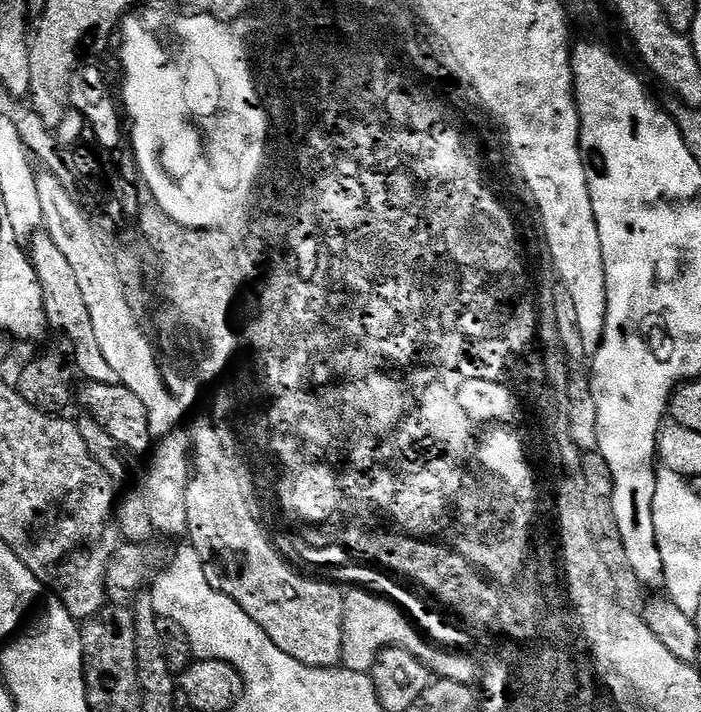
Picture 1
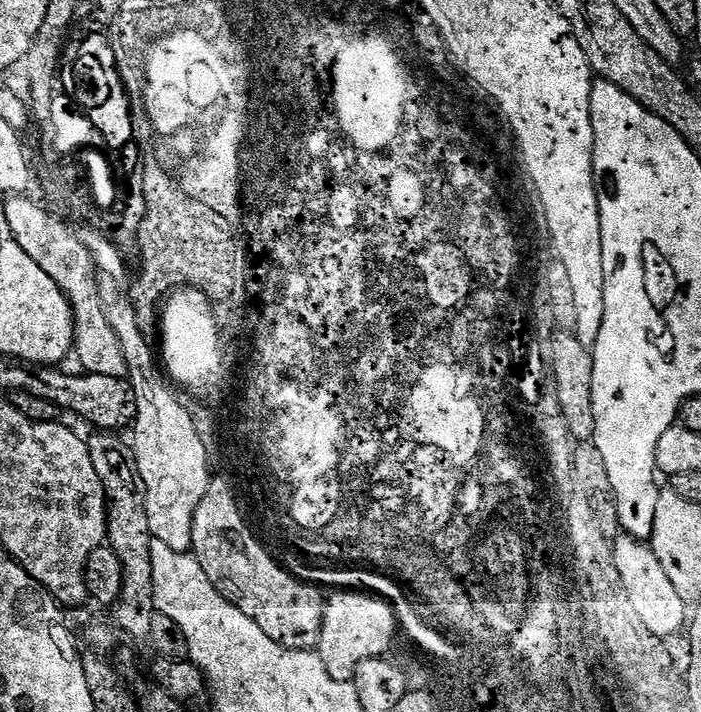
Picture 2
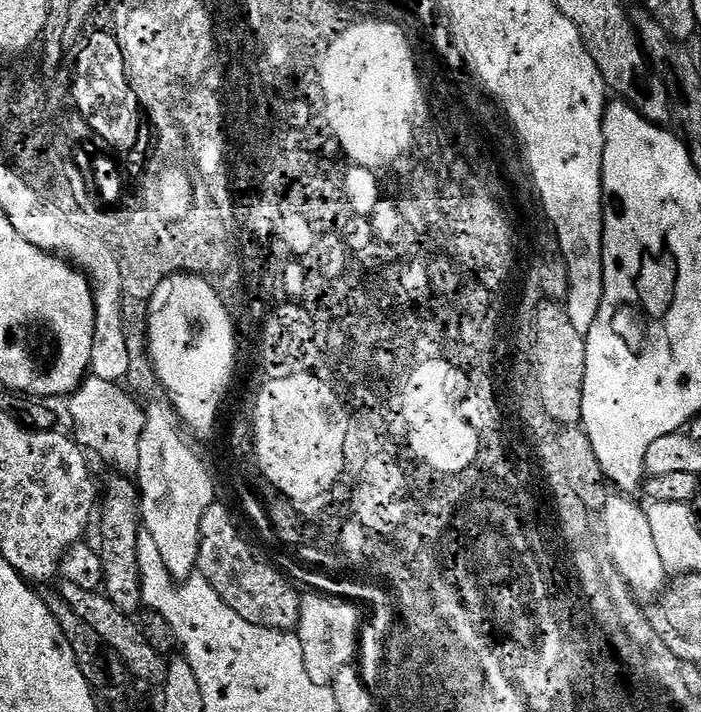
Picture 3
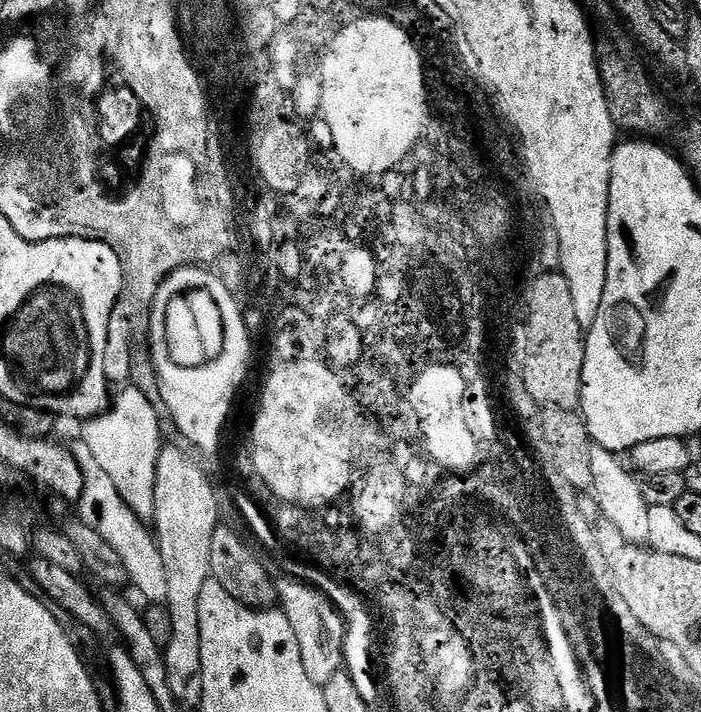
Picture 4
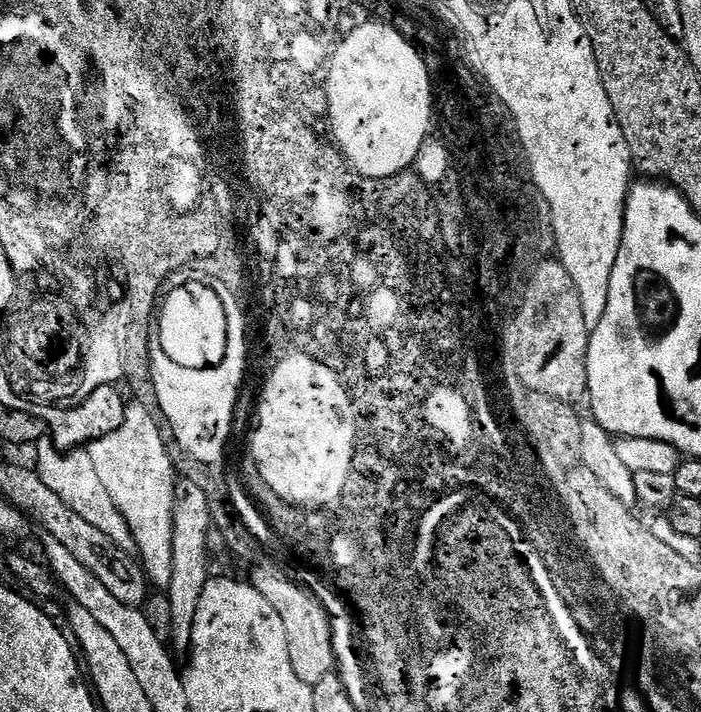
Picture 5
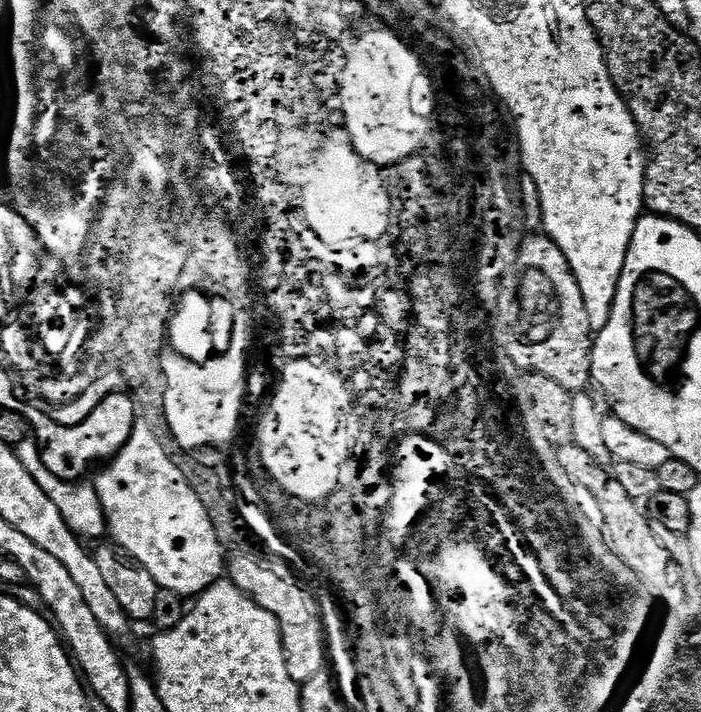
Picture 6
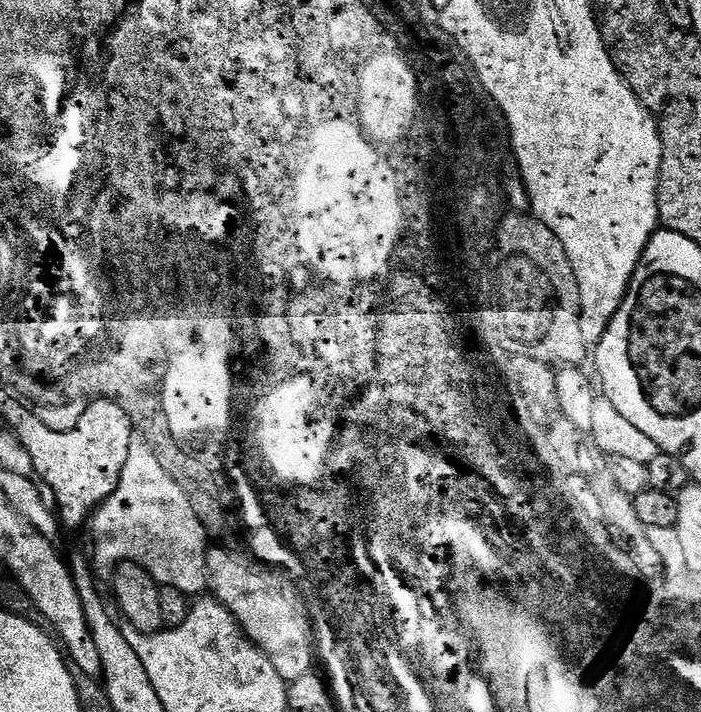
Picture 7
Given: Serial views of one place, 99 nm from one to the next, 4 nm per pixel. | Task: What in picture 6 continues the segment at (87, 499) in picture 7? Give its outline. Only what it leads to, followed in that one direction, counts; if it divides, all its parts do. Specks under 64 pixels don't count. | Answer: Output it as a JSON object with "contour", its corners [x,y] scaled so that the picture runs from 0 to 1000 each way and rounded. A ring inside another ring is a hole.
{"contour":[[[160,551],[116,596],[101,596],[101,593],[84,596],[76,590],[63,590],[53,586],[50,590],[40,590],[40,598],[44,611],[50,614],[53,625],[57,629],[60,649],[64,650],[70,663],[91,676],[108,677],[116,671],[124,670],[120,667],[123,667],[141,646],[154,649],[170,638],[174,629],[180,626],[181,618],[191,604],[195,586],[197,569],[193,560],[183,553],[181,556],[175,556],[171,551]]]}

